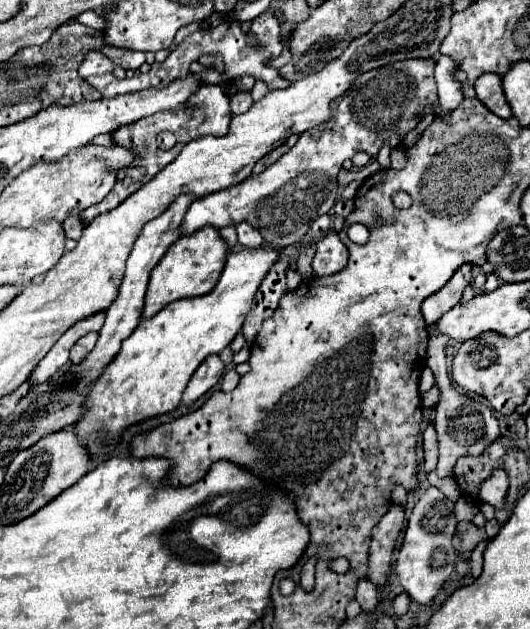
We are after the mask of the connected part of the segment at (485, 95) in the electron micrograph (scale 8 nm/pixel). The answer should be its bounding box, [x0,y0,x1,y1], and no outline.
[474,73,512,119]

